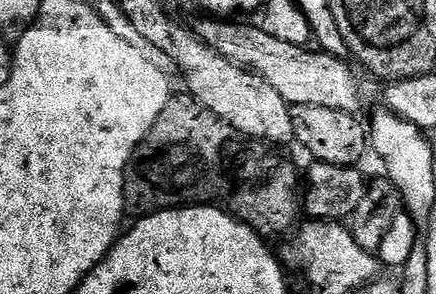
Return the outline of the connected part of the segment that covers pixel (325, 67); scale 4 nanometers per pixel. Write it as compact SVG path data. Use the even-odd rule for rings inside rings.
M224 18L208 19L212 20L200 20L194 24L196 36L231 64L247 68L270 82L270 86L274 86L274 90L278 90L278 94L282 94L284 101L293 109L326 106L326 110L359 113L360 80L347 59L340 60L323 50L311 52L311 47L302 44L282 42L282 38L274 38L274 34L262 26L227 24Z

